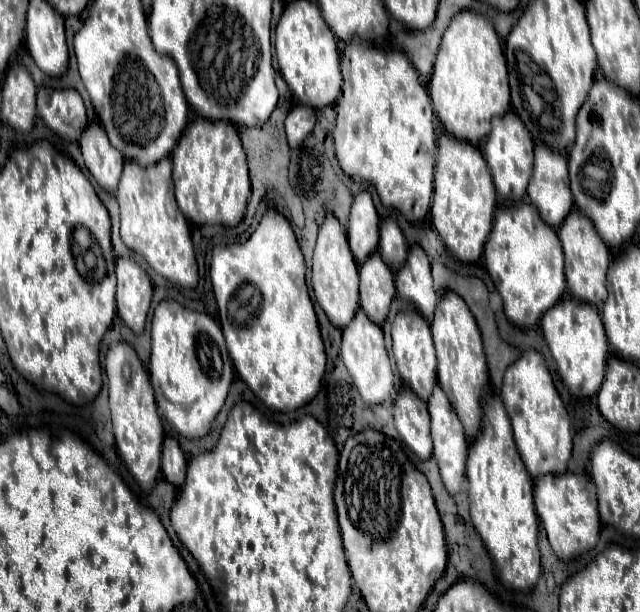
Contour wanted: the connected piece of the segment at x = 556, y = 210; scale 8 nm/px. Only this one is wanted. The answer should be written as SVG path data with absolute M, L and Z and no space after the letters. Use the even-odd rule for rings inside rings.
M545 145L535 147L535 167L533 179L527 187L527 197L549 227L557 229L563 223L573 209L567 159L563 155L553 153Z

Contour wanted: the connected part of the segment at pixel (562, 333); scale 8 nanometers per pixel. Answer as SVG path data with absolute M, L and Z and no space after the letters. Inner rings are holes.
M567 297L551 307L547 315L543 315L541 331L557 363L557 373L569 393L575 397L595 395L599 391L599 383L603 383L605 365L609 359L609 343L599 313L589 303Z

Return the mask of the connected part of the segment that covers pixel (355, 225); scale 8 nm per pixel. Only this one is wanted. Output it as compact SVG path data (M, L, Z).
M361 191L353 201L347 223L347 239L349 239L349 249L357 263L363 263L367 255L377 251L379 217L373 199L367 191Z

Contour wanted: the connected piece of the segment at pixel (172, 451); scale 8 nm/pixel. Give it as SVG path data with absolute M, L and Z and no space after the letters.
M167 437L163 441L163 453L161 453L161 471L165 481L169 481L175 487L181 487L185 479L185 469L187 469L185 453L181 451L179 443L173 437Z

